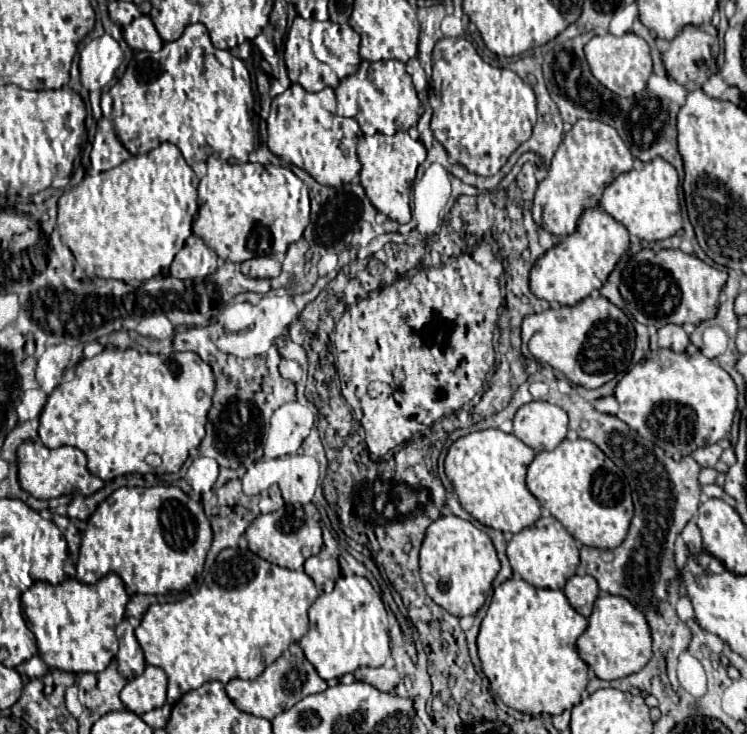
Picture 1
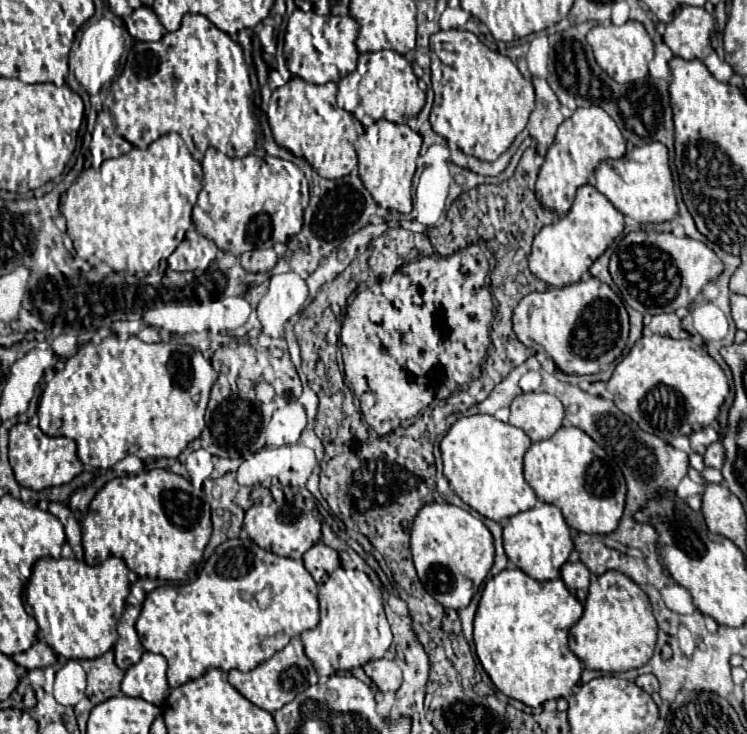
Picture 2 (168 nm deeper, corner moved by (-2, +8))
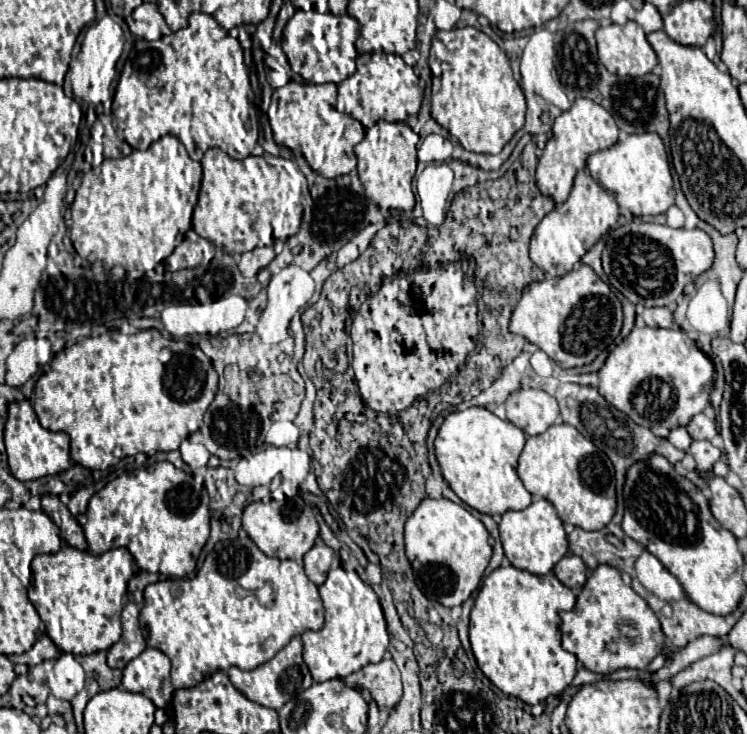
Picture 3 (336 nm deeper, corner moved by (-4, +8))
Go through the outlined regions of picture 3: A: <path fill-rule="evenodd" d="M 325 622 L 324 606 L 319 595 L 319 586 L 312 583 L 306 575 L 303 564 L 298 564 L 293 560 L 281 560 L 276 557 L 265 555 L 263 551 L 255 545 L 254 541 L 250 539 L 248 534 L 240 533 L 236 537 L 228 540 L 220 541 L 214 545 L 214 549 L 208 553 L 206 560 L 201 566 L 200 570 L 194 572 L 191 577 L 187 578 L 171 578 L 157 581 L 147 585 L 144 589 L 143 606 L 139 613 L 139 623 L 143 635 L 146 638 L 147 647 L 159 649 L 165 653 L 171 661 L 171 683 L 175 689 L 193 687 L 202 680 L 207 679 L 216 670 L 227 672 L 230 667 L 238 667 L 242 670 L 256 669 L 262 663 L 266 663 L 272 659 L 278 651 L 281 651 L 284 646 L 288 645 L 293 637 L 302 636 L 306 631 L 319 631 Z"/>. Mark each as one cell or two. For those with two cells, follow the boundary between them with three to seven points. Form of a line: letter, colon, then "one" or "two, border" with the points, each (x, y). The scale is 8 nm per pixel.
A: one

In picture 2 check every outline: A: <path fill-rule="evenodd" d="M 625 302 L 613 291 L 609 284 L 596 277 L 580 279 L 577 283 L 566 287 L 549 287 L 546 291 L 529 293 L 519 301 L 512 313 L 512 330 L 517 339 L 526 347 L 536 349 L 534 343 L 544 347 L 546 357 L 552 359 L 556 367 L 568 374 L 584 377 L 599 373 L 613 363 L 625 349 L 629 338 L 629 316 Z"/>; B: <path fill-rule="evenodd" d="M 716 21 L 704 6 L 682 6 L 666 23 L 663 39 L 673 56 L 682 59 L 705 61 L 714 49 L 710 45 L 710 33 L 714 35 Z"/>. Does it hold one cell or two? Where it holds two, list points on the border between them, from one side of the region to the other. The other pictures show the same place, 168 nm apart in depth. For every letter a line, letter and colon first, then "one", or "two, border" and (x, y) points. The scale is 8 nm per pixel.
A: one
B: one

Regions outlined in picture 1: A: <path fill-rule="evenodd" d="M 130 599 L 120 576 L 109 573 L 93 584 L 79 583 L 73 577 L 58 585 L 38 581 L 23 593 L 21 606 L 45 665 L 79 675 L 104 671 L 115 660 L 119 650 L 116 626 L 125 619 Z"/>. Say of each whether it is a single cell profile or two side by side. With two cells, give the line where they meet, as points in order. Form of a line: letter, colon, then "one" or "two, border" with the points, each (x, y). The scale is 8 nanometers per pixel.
A: one

